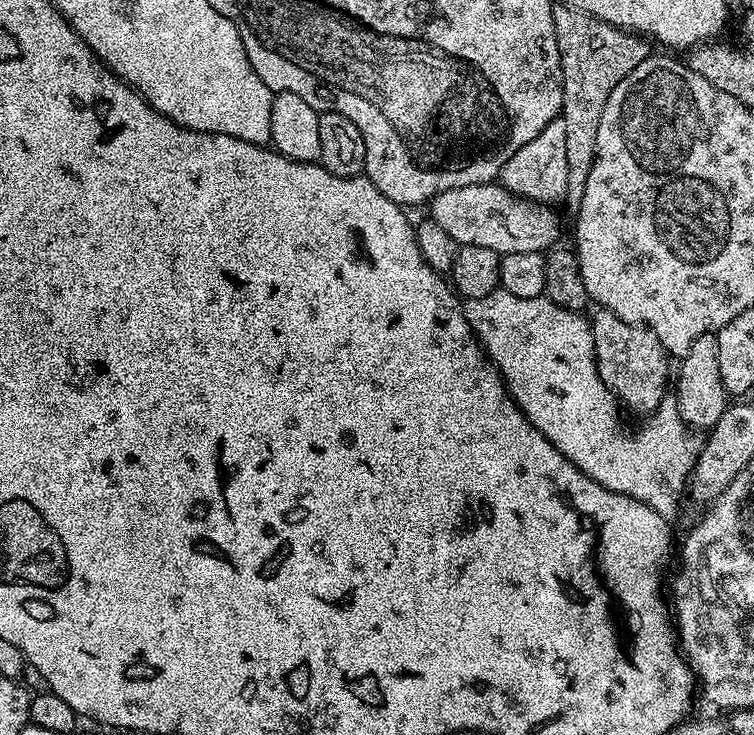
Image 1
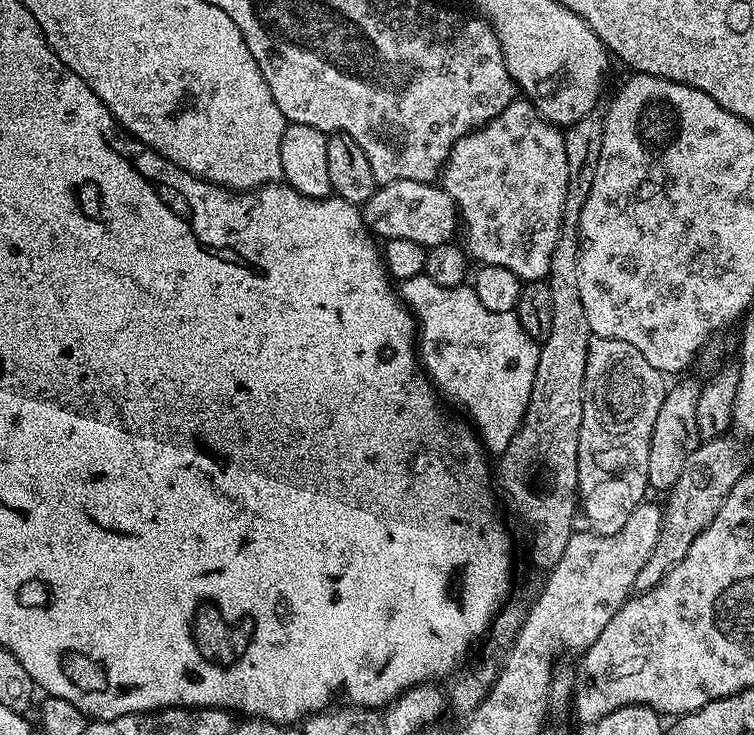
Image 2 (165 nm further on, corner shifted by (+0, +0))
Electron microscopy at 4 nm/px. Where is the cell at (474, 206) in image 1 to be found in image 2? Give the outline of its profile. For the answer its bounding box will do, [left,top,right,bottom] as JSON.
[362,180,458,248]

